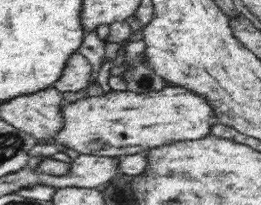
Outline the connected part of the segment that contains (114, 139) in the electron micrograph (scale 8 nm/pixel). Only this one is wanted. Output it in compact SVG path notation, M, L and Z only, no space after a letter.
M173 84L146 94L112 91L102 96L88 96L71 104L64 102L61 111L64 124L52 141L79 154L105 157L142 155L151 148L200 140L210 135L211 126L217 122L207 98Z

